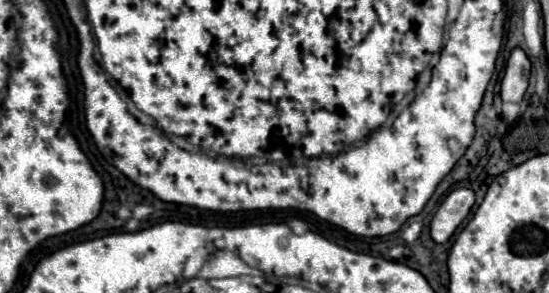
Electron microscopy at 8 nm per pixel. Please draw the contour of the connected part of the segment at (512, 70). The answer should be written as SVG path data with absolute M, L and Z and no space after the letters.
M519 47L513 49L511 57L507 61L507 67L505 67L503 81L501 81L503 101L519 103L523 99L523 93L529 85L529 69L531 69L531 63L529 63L525 51Z

